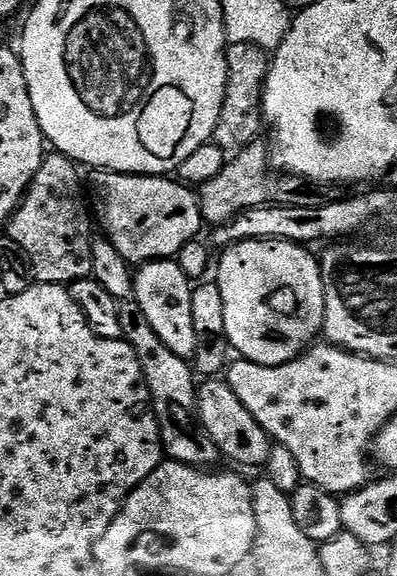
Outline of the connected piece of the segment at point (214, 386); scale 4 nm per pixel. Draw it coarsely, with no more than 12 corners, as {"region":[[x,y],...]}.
{"region":[[219,377],[200,382],[199,416],[220,452],[262,468],[273,446]]}

